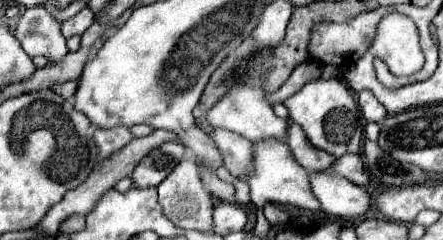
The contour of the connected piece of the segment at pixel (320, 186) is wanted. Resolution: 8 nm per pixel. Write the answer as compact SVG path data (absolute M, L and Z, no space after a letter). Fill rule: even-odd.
M327 171L309 173L311 193L321 203L321 211L335 217L357 217L369 211L371 197L365 187L359 187L345 177Z

